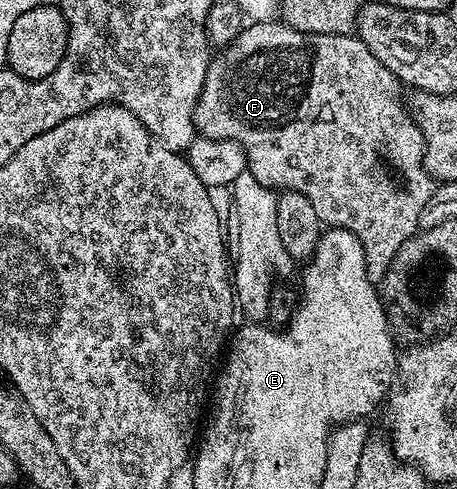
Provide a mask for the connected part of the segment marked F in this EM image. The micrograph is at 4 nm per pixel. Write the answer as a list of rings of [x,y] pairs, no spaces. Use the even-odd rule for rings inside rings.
[[[271,20],[268,22],[248,24],[241,29],[240,33],[219,51],[220,54],[211,59],[208,63],[206,80],[202,84],[202,92],[196,100],[194,108],[194,124],[197,131],[205,138],[214,140],[234,140],[244,149],[244,155],[248,161],[247,173],[254,176],[254,180],[261,182],[263,186],[270,186],[277,192],[285,190],[297,190],[314,204],[314,212],[318,212],[321,223],[325,227],[337,230],[348,230],[364,246],[364,255],[368,265],[368,277],[373,280],[383,278],[386,268],[394,260],[398,248],[406,244],[413,234],[420,230],[420,213],[422,208],[429,202],[430,196],[436,190],[437,183],[432,174],[423,166],[425,158],[425,137],[422,130],[416,123],[411,111],[402,106],[403,85],[389,70],[362,44],[362,40],[352,34],[307,34],[298,32],[294,28],[285,26],[283,21]],[[378,146],[395,146],[396,149],[410,153],[410,178],[404,182],[404,191],[399,194],[396,186],[380,171],[380,154]]]

